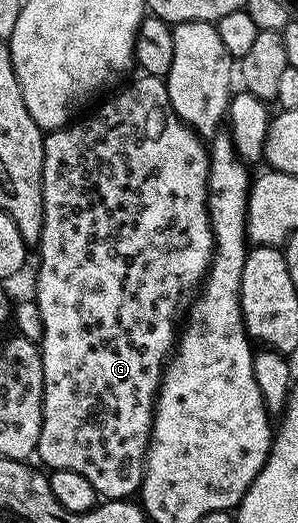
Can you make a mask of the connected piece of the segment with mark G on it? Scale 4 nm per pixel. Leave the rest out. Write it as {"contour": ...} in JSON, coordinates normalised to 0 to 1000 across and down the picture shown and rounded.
{"contour":[[[477,141],[470,149],[436,166],[409,164],[409,174],[369,197],[346,199],[315,220],[289,218],[228,243],[161,252],[144,285],[144,446],[131,467],[138,505],[124,511],[117,558],[131,600],[144,606],[131,650],[144,690],[144,797],[117,870],[141,878],[134,883],[154,895],[185,901],[238,897],[272,906],[289,920],[305,920],[329,948],[352,958],[433,954],[470,941],[487,902],[487,860],[500,855],[500,830],[513,818],[513,774],[527,769],[540,717],[587,662],[581,616],[611,608],[628,574],[671,551],[718,484],[715,440],[701,428],[701,291],[691,275],[591,220],[564,185],[557,153],[493,141]]]}

